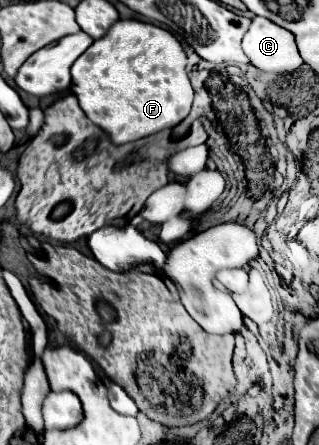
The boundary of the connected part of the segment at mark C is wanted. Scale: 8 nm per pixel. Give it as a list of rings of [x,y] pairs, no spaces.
[[[261,16],[253,18],[251,28],[243,38],[243,52],[261,72],[285,74],[295,72],[303,64],[295,36]]]

